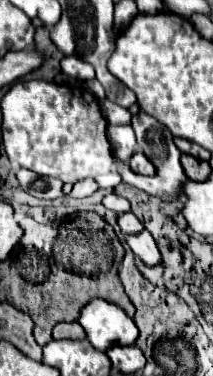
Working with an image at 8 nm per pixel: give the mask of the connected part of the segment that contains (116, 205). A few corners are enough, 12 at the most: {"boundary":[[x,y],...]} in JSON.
{"boundary":[[110,193],[102,201],[118,215],[130,211],[128,199]]}

